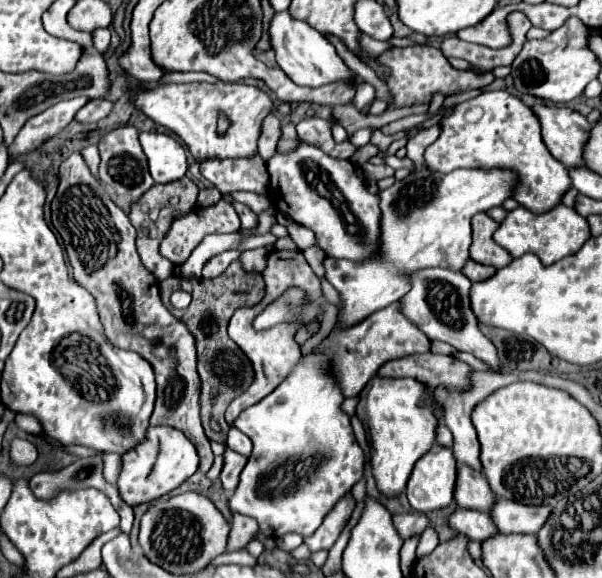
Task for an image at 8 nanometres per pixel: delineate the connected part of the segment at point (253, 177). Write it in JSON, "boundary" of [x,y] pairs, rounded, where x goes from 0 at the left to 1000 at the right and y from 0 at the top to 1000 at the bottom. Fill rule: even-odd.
{"boundary":[[[424,270],[424,277],[341,277],[332,282],[332,296],[370,336],[387,329],[417,329],[427,336],[444,336],[447,301],[430,270]]]}

